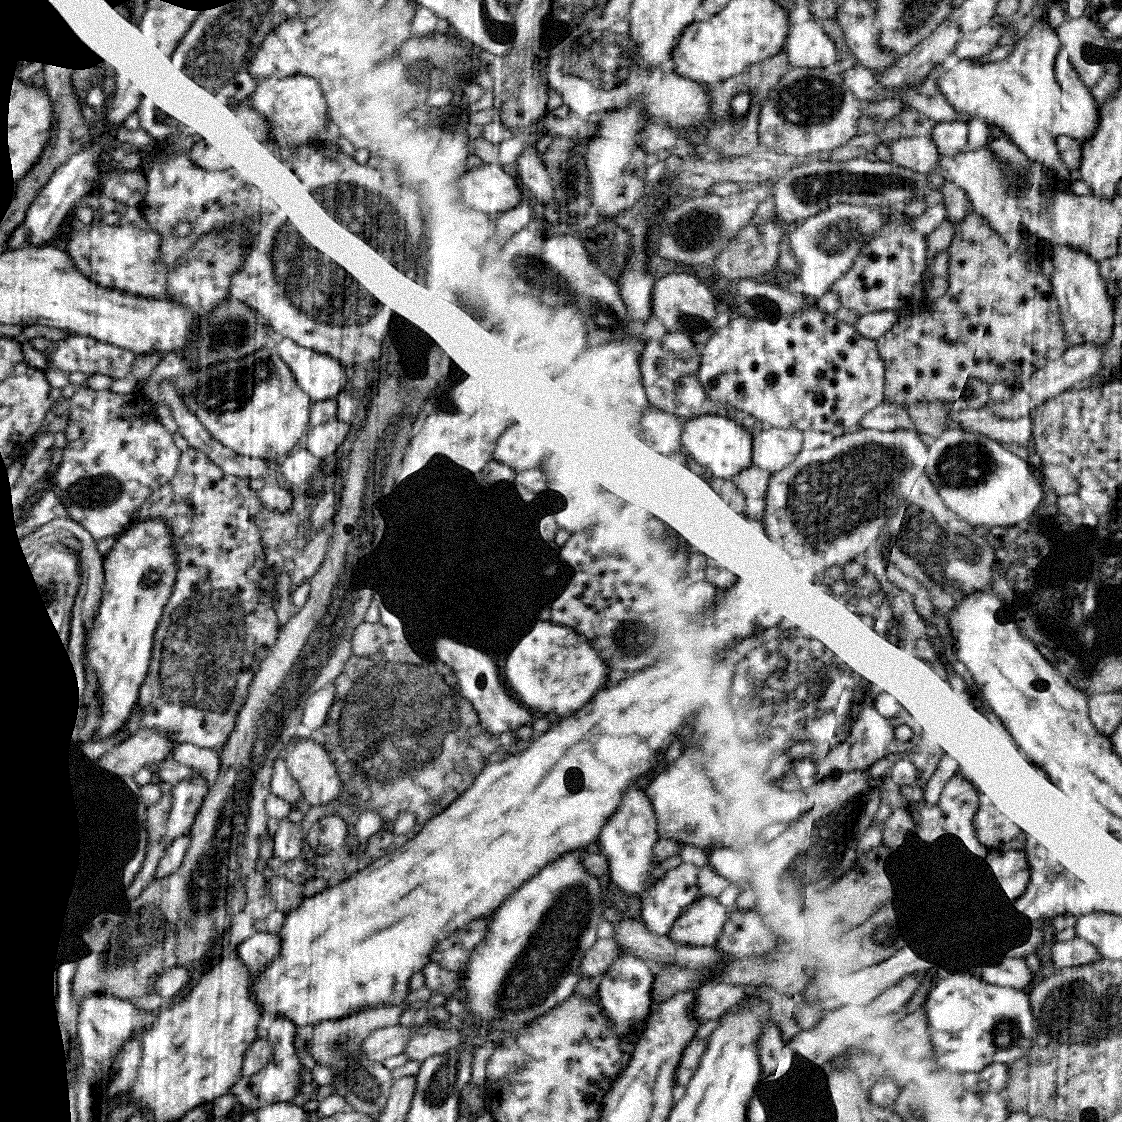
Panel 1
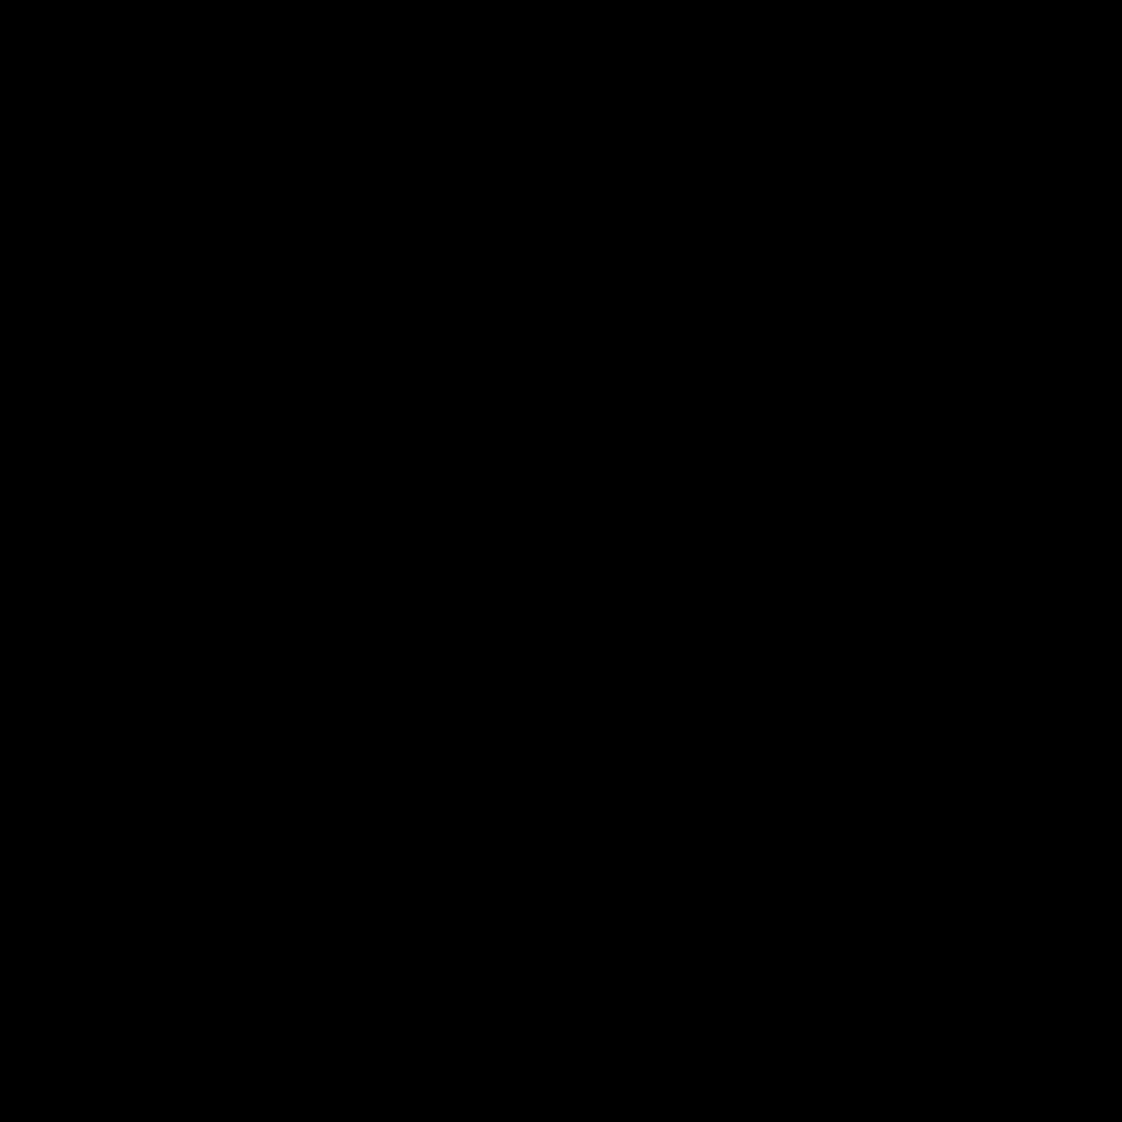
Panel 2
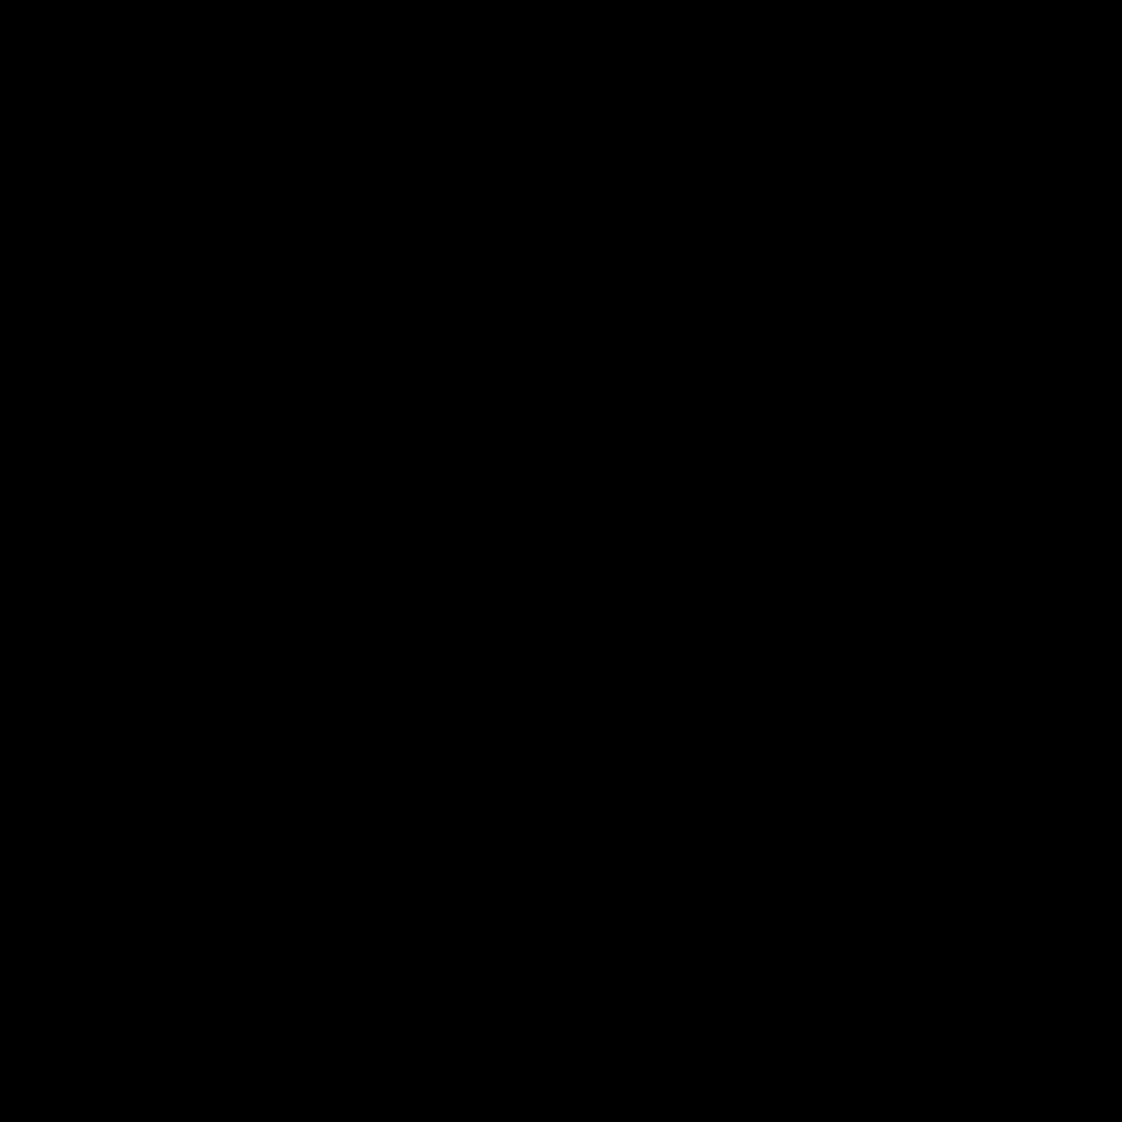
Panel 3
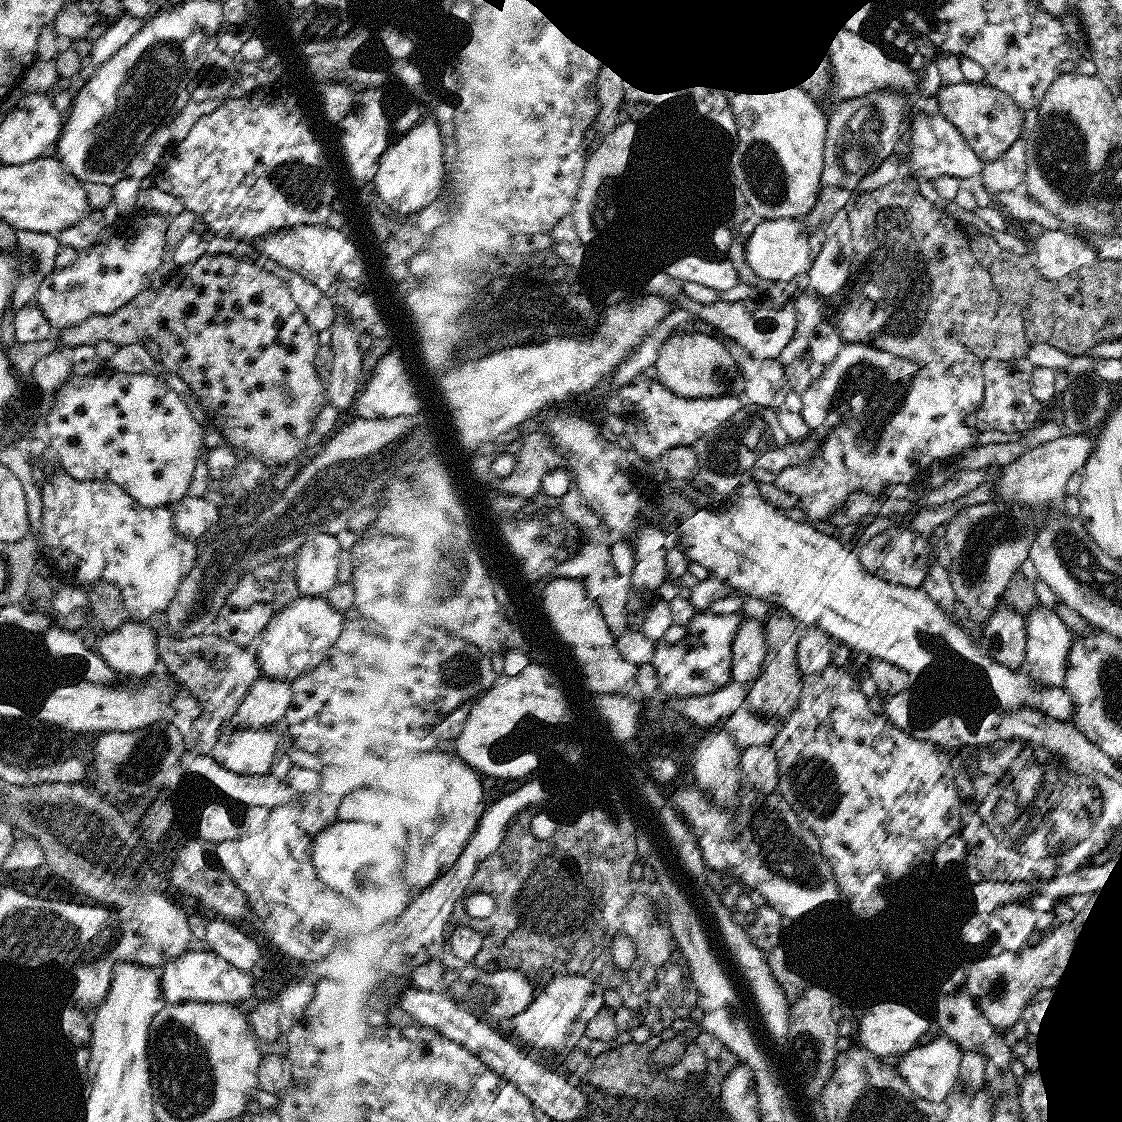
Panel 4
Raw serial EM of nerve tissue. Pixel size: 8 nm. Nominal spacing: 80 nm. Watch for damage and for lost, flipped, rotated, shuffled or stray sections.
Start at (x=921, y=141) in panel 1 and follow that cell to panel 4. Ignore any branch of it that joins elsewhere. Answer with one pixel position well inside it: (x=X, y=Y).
(x=54, y=371)

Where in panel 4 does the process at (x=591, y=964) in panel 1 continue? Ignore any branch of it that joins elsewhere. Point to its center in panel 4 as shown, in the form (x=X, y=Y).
(x=759, y=764)

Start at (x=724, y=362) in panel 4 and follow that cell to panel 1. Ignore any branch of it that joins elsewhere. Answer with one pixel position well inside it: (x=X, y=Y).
(x=995, y=824)

